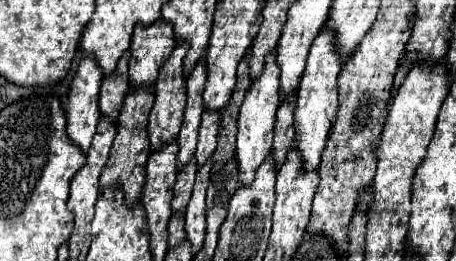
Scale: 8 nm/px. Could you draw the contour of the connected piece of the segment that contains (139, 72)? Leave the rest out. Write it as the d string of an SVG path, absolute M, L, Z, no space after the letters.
M157 19L147 27L137 25L133 29L131 41L131 61L129 61L131 85L133 87L153 85L157 81L163 61L171 55L173 47L175 33L171 31L171 23L163 23L163 19Z

